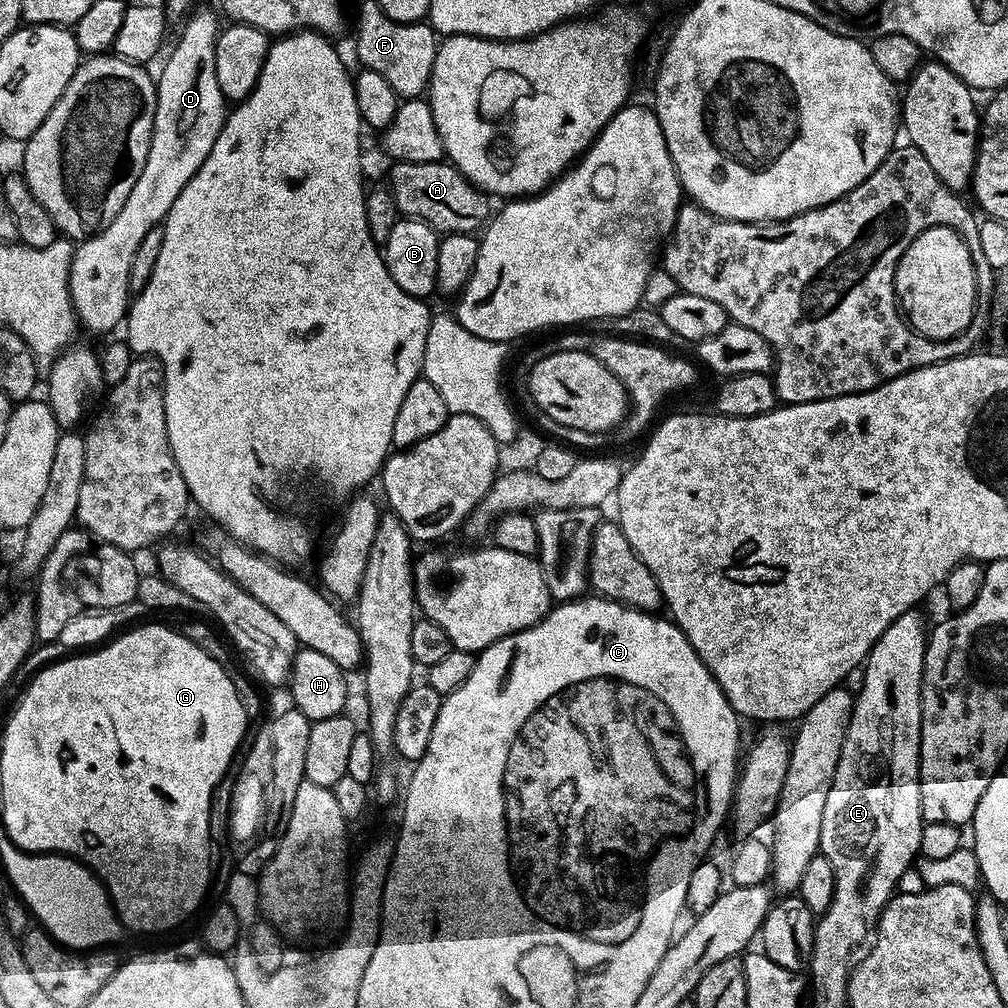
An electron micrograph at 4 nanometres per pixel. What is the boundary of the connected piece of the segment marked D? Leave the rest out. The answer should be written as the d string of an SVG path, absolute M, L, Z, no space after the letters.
M200 12L189 15L183 21L184 29L168 56L160 76L156 80L156 113L154 114L154 130L150 138L150 154L146 154L146 166L142 166L142 174L138 174L138 182L134 182L134 190L130 190L130 198L118 210L116 217L95 236L79 241L75 245L70 266L70 298L72 308L76 312L79 327L88 332L108 332L111 328L121 327L130 307L128 279L130 278L130 262L134 262L134 254L138 254L138 246L142 246L142 238L150 234L150 230L163 225L168 216L170 206L174 206L174 198L182 194L182 190L194 178L196 171L206 162L214 142L218 138L220 128L226 119L226 101L218 86L218 78L214 70L214 54L216 53L216 37L222 24L216 21L212 12Z

